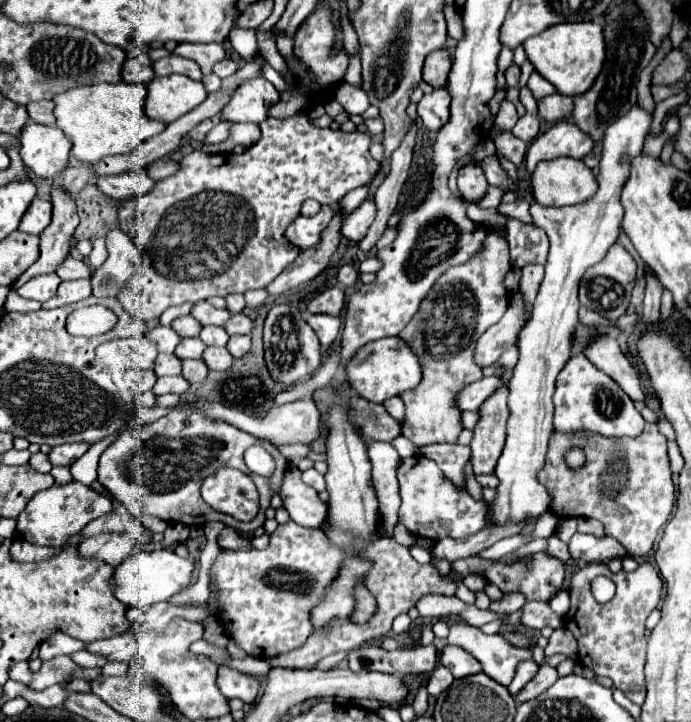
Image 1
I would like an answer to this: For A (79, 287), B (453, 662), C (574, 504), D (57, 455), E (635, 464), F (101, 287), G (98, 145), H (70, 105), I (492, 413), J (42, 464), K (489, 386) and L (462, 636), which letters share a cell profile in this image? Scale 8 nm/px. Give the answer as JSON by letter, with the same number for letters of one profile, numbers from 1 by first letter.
{"A":1,"B":2,"C":3,"D":4,"E":3,"F":5,"G":6,"H":6,"I":7,"J":8,"K":9,"L":10}

